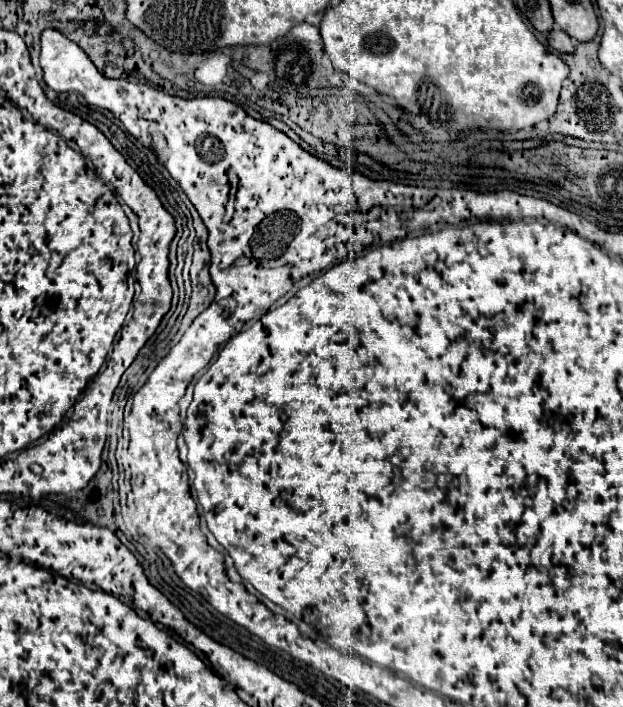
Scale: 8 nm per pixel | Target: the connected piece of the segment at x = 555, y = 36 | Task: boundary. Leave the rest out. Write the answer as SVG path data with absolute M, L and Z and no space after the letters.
M554 28L548 36L548 44L550 44L550 48L552 50L556 50L556 52L564 52L564 54L572 54L574 50L576 50L576 46L574 46L574 40L566 34L566 32L562 32L560 28Z

